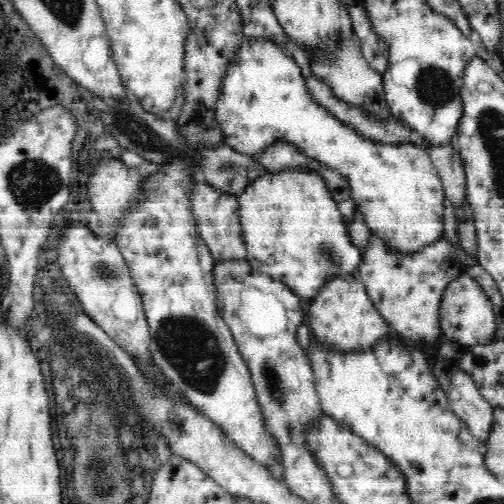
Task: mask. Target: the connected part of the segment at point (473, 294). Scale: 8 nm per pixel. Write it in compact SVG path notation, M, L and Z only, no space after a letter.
M463 268L458 276L448 280L446 288L440 294L440 306L437 314L438 323L440 323L439 334L444 334L448 340L463 348L488 344L497 328L493 307L494 299L490 298L483 289L483 285Z

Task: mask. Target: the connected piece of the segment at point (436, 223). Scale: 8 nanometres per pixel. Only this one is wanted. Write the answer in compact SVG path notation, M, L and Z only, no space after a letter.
M244 36L216 84L214 120L218 124L216 128L220 131L222 144L250 159L263 156L277 142L290 144L302 156L328 167L328 170L344 179L349 199L360 212L364 226L368 227L374 240L385 245L388 254L414 258L428 248L435 247L436 242L444 238L445 188L427 147L420 142L415 146L375 142L344 124L314 99L308 86L310 82L303 75L303 68L286 48L286 43L274 42L264 36Z

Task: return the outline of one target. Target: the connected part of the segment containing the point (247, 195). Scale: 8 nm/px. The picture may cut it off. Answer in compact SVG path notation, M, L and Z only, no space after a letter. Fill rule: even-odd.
M290 171L281 175L268 173L251 184L238 198L242 238L246 244L248 264L260 274L284 283L305 302L308 301L324 278L333 273L356 272L361 261L358 251L344 233L344 223L334 199L324 187L324 181L314 173Z

